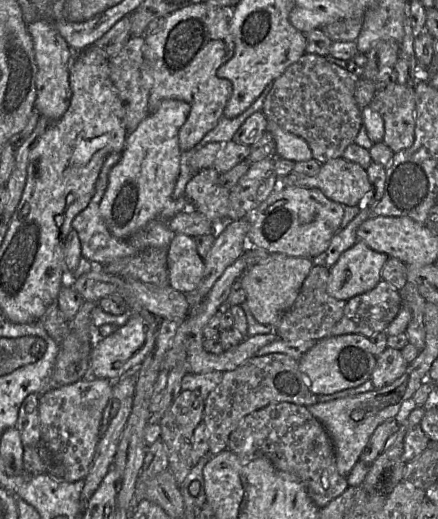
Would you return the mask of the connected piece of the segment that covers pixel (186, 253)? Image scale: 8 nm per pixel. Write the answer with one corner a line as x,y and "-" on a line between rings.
176,234
168,247
169,285
183,293
193,292
204,275
203,258
198,254
194,239

